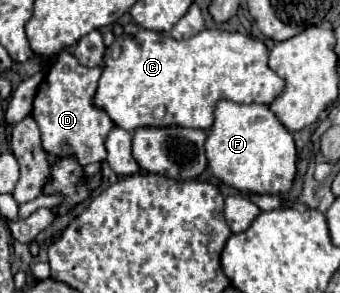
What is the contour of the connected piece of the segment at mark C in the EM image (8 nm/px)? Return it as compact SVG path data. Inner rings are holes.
M140 29L136 35L120 35L104 53L104 69L98 81L96 95L92 99L94 107L108 113L116 127L134 131L138 127L194 127L210 129L214 121L214 107L220 99L234 103L264 103L270 105L284 89L284 79L280 79L268 67L268 49L262 41L252 39L242 33L204 29L190 39L176 41L170 35ZM164 109L164 115L152 115Z

